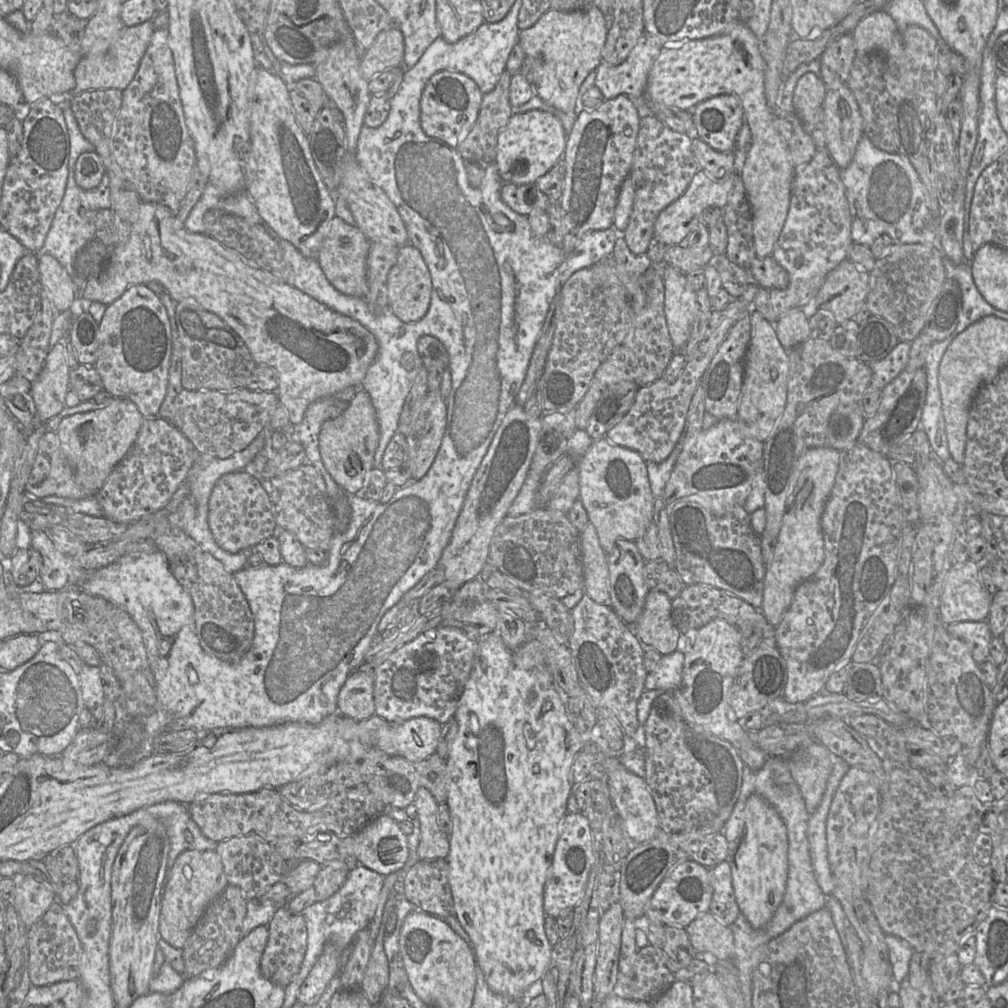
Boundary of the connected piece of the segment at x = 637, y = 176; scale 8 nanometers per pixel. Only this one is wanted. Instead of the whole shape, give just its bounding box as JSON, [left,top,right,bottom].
[620,117,700,253]

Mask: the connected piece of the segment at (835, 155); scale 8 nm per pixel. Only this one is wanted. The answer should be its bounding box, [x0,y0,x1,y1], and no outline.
[822,85,863,169]

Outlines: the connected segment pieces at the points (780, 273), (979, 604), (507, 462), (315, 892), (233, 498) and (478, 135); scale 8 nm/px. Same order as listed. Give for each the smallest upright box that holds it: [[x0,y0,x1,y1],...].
[[750,257,789,290],[939,560,993,625],[435,404,541,587],[287,861,351,914],[208,470,278,553],[456,70,514,163]]

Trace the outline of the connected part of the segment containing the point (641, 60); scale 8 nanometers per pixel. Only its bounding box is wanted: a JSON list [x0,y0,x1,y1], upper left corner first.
[594,31,662,99]

